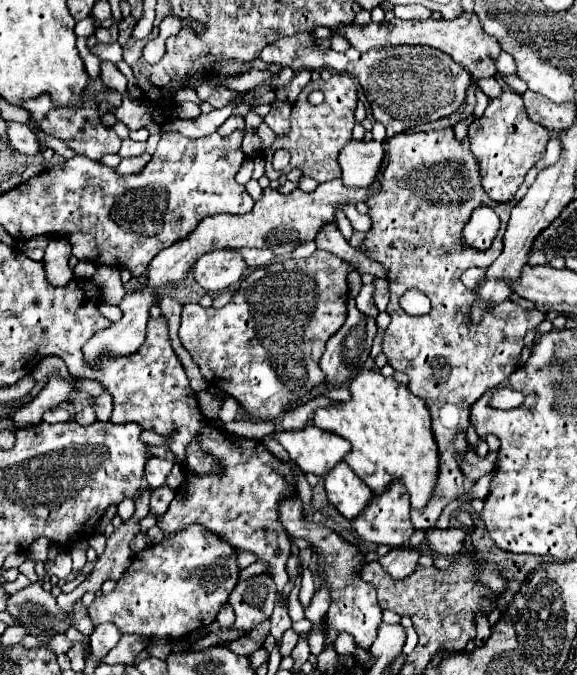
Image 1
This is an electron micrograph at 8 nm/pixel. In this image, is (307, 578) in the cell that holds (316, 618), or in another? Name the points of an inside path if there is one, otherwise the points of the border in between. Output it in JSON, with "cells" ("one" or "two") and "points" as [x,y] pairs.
{"cells":"two","points":[[305,609],[309,607],[310,600],[312,600],[314,592],[316,592],[317,586]]}

